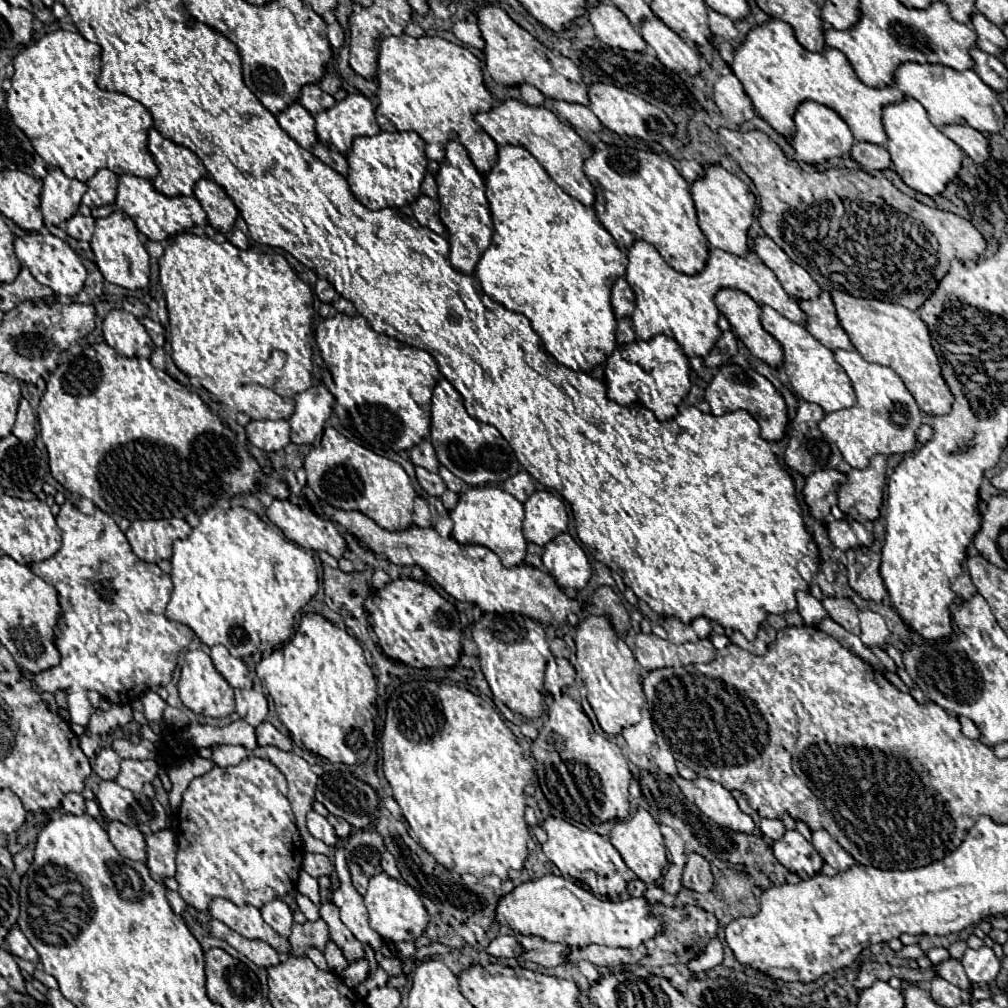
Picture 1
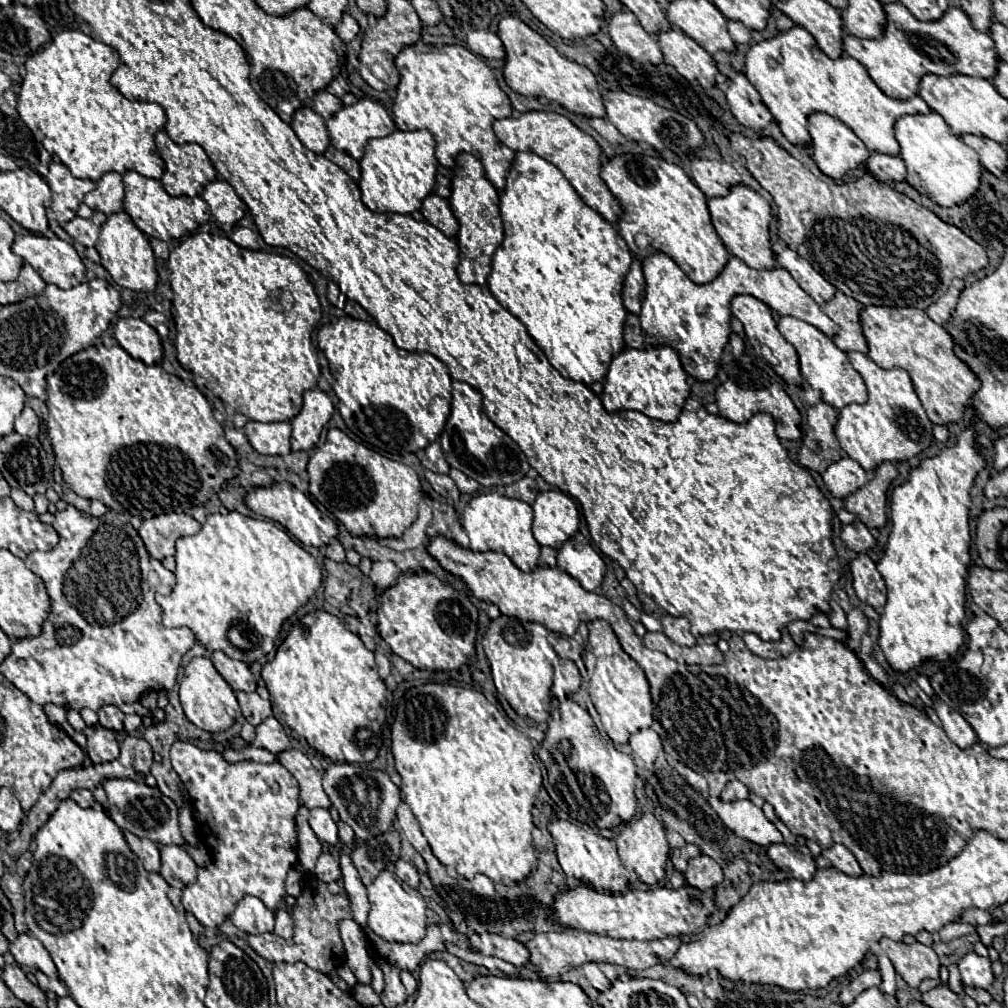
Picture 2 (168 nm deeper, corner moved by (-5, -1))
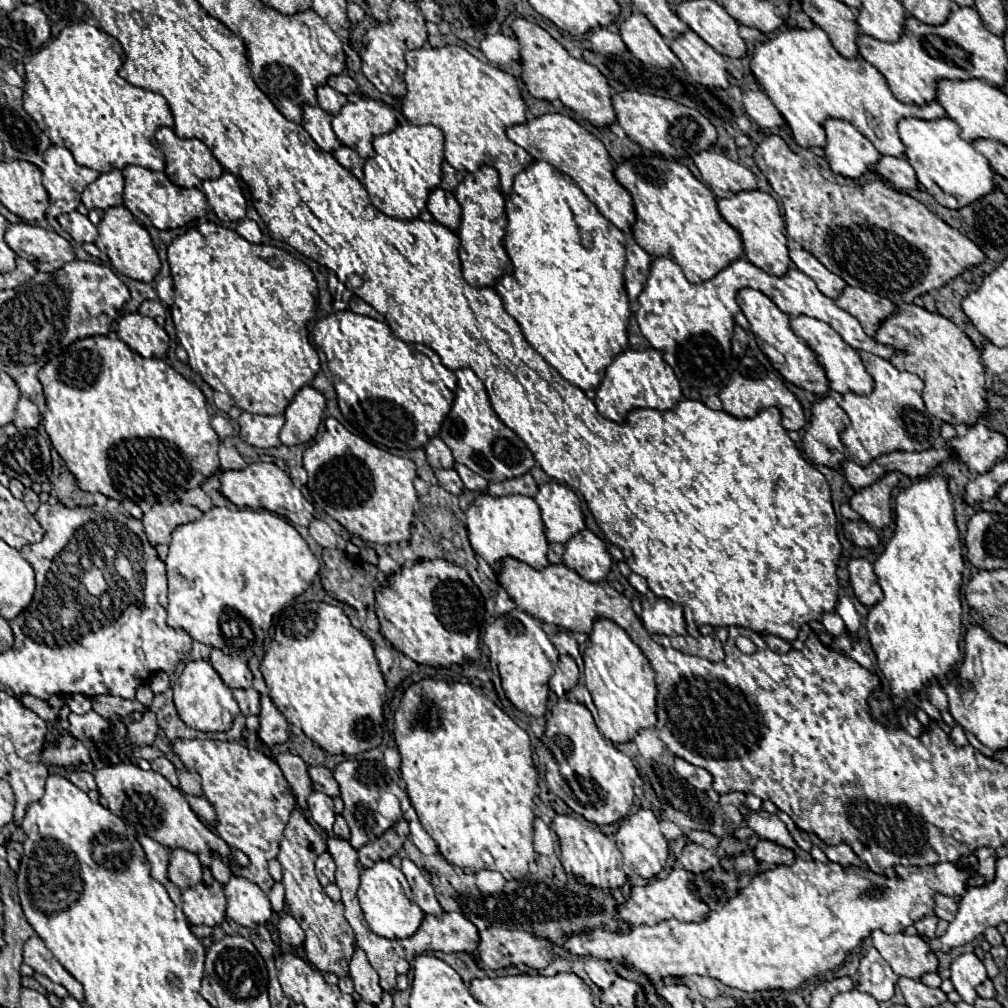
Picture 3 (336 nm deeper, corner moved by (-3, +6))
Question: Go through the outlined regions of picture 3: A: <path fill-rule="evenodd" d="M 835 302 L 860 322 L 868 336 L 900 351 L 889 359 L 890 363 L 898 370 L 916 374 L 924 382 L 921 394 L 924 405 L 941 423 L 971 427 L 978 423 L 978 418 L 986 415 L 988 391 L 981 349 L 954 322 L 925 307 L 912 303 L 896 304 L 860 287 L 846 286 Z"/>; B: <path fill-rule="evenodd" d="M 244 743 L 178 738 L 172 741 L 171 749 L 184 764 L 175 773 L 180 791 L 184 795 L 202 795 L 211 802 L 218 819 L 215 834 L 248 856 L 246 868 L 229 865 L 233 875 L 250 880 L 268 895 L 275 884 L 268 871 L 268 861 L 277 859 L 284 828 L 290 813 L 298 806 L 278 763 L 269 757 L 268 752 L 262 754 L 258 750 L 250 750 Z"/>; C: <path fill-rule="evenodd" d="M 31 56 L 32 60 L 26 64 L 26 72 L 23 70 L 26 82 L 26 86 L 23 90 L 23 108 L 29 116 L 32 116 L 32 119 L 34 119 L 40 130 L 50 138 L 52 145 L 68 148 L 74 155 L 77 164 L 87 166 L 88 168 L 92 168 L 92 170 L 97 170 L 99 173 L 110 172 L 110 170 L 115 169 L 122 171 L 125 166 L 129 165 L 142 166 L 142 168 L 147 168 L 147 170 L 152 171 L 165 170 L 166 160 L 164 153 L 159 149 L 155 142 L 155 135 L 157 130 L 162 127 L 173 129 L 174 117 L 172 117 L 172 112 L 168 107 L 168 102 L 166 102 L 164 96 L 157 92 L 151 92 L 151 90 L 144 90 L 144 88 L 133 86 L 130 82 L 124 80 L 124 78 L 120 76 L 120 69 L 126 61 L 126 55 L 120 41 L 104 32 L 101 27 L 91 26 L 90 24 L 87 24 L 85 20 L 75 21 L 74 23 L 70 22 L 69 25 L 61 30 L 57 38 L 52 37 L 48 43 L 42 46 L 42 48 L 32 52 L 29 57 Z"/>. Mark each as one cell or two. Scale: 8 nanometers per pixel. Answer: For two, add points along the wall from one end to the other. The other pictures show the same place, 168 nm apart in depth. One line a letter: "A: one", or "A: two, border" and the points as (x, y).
A: two, border (897, 304), (895, 311), (877, 328), (875, 336)
B: two, border (184, 767), (194, 771), (200, 777), (201, 794)
C: one

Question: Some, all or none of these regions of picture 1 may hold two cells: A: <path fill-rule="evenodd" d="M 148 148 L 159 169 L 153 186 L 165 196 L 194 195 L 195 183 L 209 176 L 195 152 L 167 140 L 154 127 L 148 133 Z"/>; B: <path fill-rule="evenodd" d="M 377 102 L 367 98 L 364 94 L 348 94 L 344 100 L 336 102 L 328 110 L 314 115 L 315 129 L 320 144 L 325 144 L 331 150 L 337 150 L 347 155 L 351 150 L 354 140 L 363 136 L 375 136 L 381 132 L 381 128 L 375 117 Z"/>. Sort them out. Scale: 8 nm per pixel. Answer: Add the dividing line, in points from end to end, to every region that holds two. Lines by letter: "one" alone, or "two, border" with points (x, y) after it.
A: one
B: one

